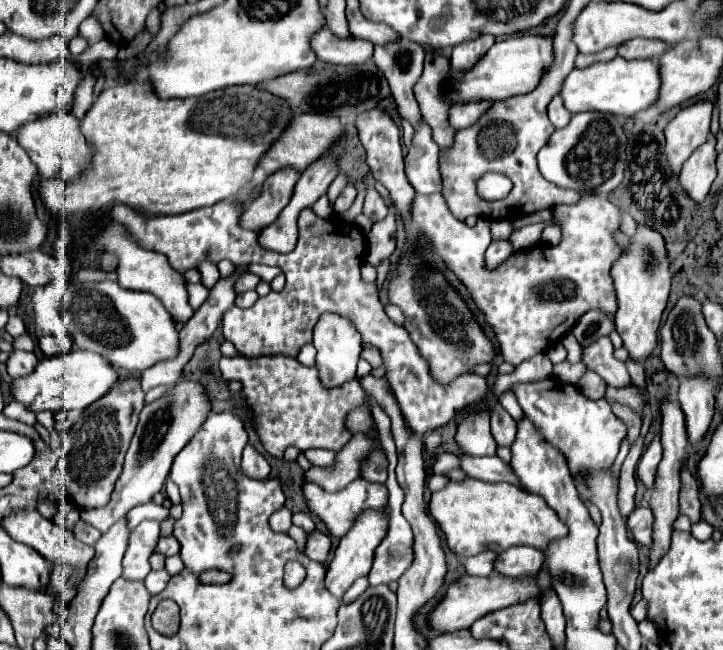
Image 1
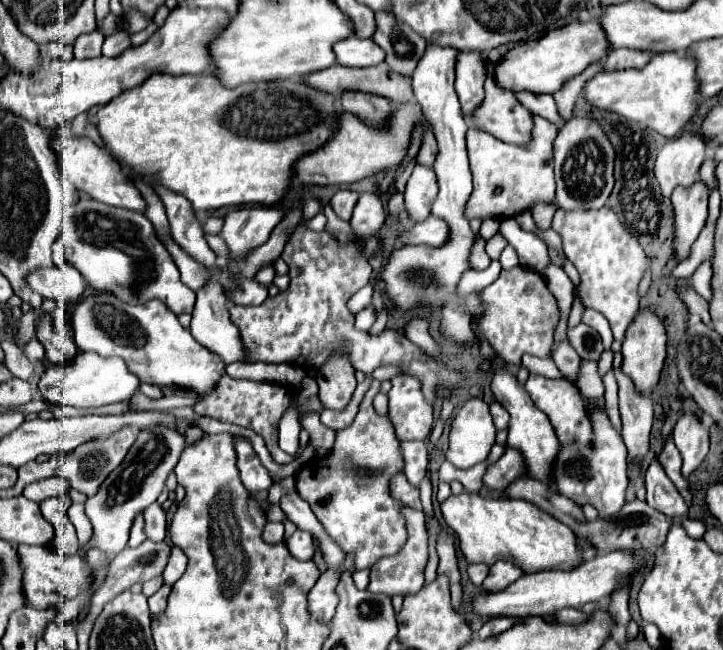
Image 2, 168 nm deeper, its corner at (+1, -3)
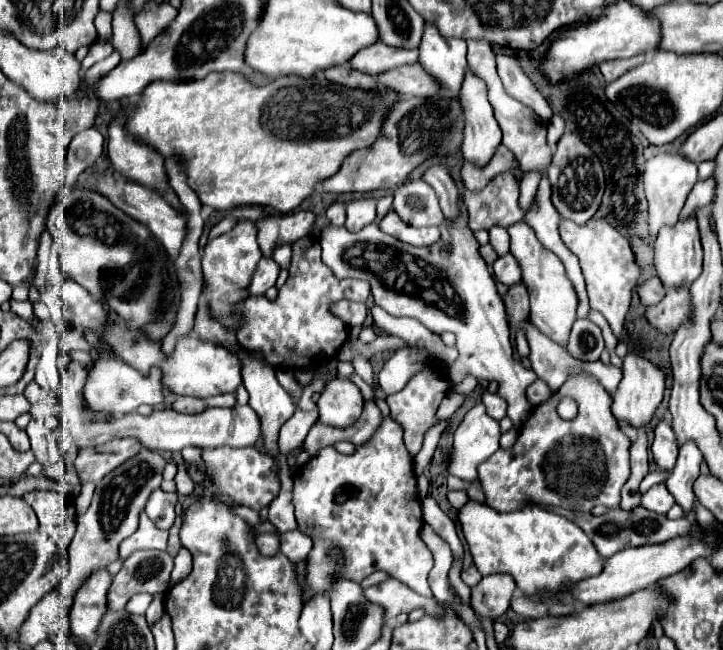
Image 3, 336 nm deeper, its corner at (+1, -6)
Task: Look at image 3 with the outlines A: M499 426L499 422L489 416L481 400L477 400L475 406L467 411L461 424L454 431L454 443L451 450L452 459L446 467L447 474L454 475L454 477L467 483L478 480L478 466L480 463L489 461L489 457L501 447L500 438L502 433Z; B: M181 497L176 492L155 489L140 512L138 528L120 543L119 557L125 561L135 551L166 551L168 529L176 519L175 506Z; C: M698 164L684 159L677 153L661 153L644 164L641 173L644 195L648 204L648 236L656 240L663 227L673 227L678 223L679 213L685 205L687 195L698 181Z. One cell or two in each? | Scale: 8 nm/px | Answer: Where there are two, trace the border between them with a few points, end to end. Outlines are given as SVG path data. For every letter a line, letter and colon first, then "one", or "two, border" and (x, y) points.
A: one
B: two, border (144, 510), (159, 528), (167, 530)
C: one

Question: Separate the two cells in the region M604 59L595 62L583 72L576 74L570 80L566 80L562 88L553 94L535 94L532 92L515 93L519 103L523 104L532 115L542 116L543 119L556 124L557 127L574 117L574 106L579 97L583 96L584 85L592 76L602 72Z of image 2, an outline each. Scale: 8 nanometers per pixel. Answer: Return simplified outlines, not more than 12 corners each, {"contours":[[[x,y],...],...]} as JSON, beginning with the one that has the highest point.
{"contours":[[[604,59],[566,80],[552,94],[565,121],[583,96],[587,80],[602,72]],[[515,93],[519,103],[557,127],[566,122],[552,94]]]}

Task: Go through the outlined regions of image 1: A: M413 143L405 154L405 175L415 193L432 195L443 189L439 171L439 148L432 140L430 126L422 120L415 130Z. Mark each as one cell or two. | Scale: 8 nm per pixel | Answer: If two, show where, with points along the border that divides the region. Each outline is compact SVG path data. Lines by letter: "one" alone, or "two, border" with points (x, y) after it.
A: one

